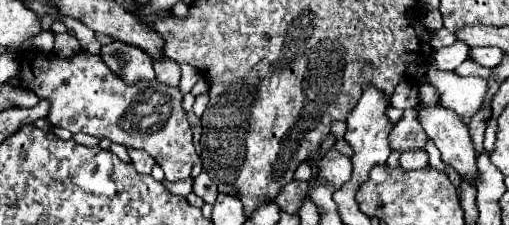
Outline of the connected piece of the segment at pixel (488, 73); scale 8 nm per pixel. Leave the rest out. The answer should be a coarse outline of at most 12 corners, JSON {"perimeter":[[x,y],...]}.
{"perimeter":[[467,59],[455,72],[461,76],[492,77],[492,68]]}

